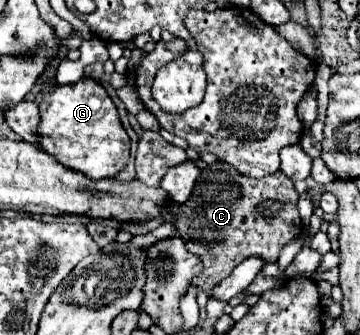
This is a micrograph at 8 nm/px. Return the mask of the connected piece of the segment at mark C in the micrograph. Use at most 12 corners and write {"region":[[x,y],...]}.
{"region":[[227,162],[205,168],[177,236],[207,294],[249,256],[301,236],[299,192]]}

